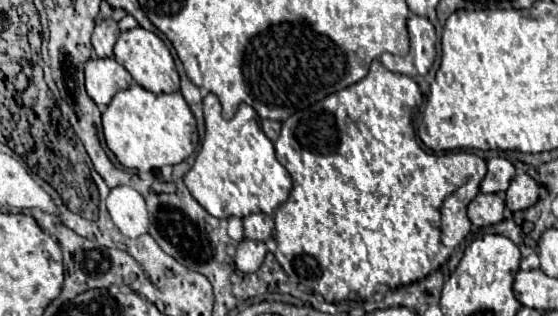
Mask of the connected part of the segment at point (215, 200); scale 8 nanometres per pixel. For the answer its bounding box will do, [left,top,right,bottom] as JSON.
[185,94,293,218]

